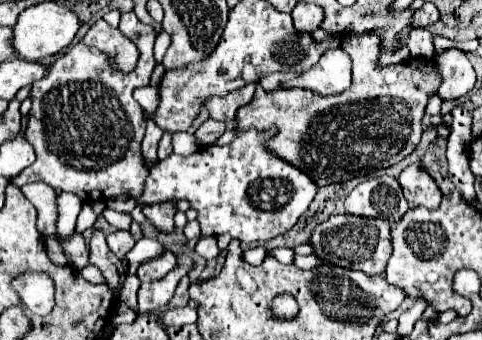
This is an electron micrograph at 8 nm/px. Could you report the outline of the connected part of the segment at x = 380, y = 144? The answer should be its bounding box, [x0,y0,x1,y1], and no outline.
[234,32,440,186]

